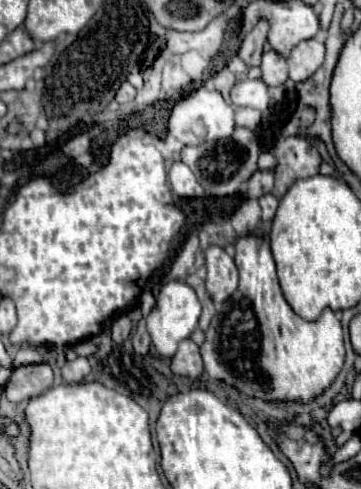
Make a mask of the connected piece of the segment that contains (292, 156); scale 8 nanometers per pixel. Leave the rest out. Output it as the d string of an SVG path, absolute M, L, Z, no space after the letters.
M286 137L278 141L272 149L276 153L276 167L274 167L274 197L284 197L288 187L302 177L318 175L322 157L316 147L312 147L304 137Z

